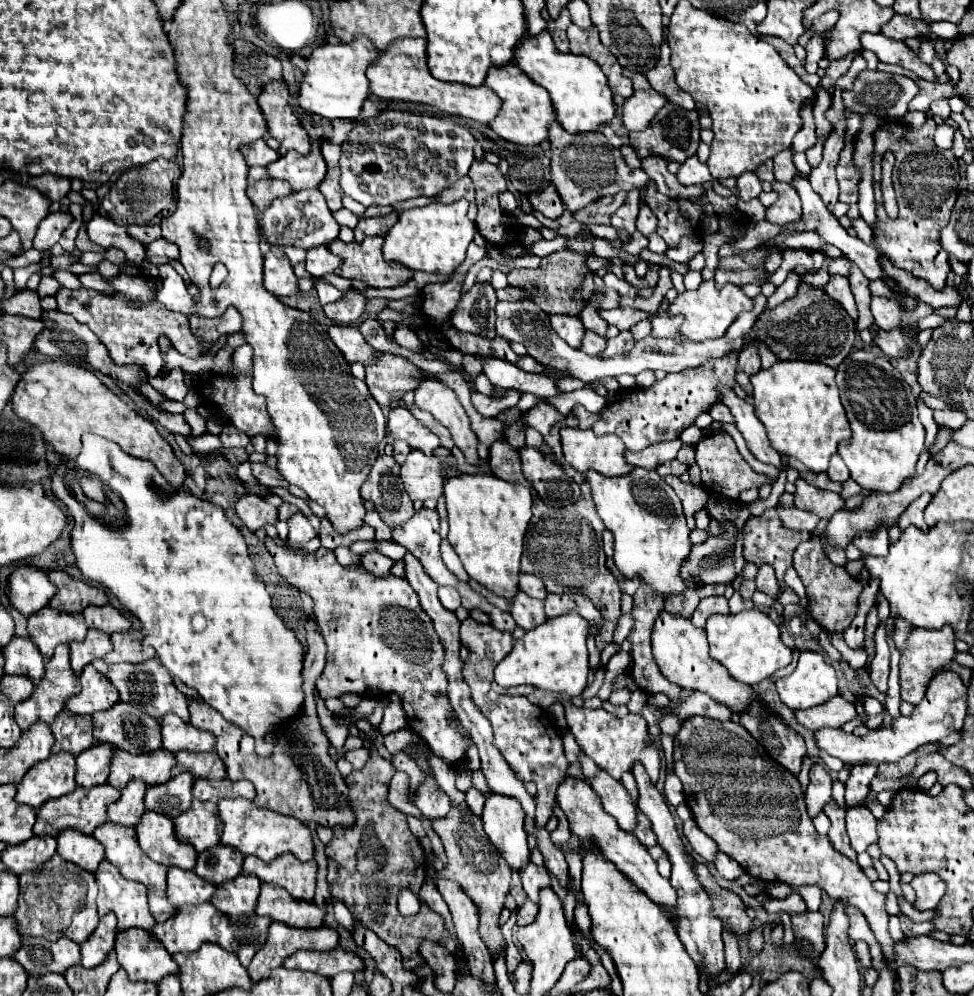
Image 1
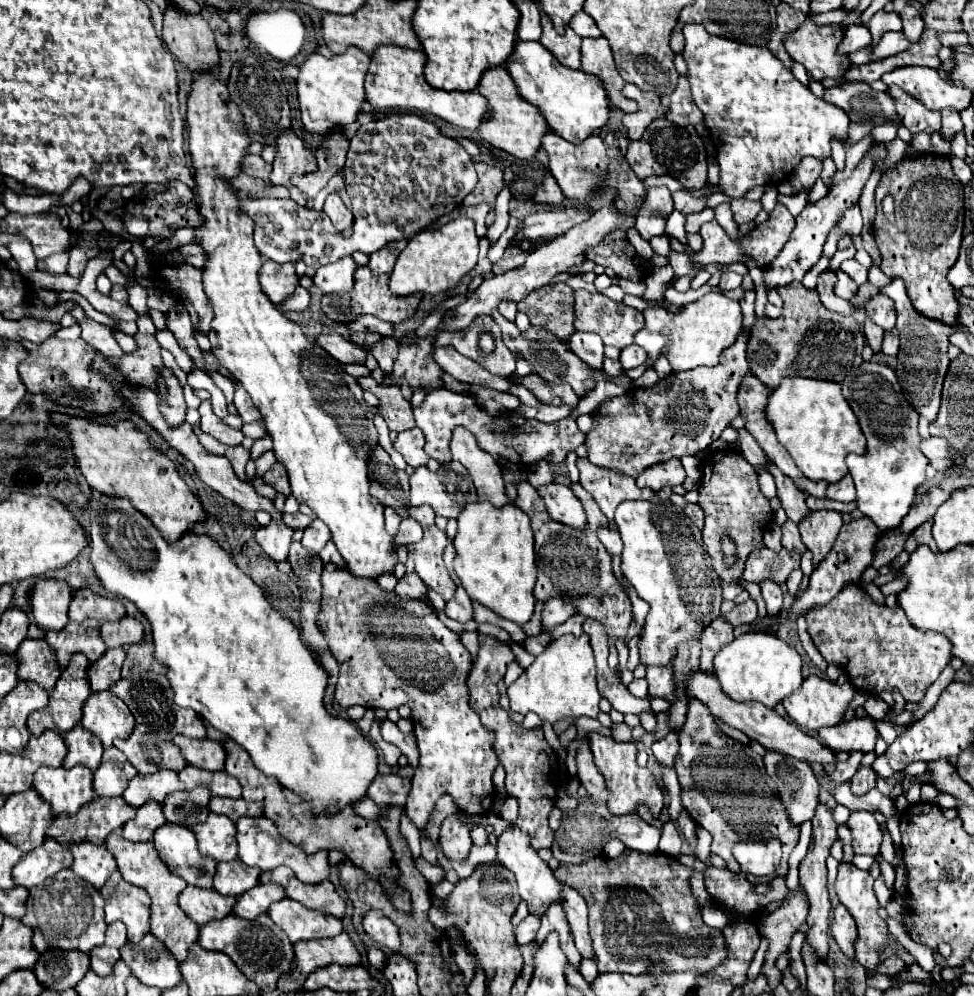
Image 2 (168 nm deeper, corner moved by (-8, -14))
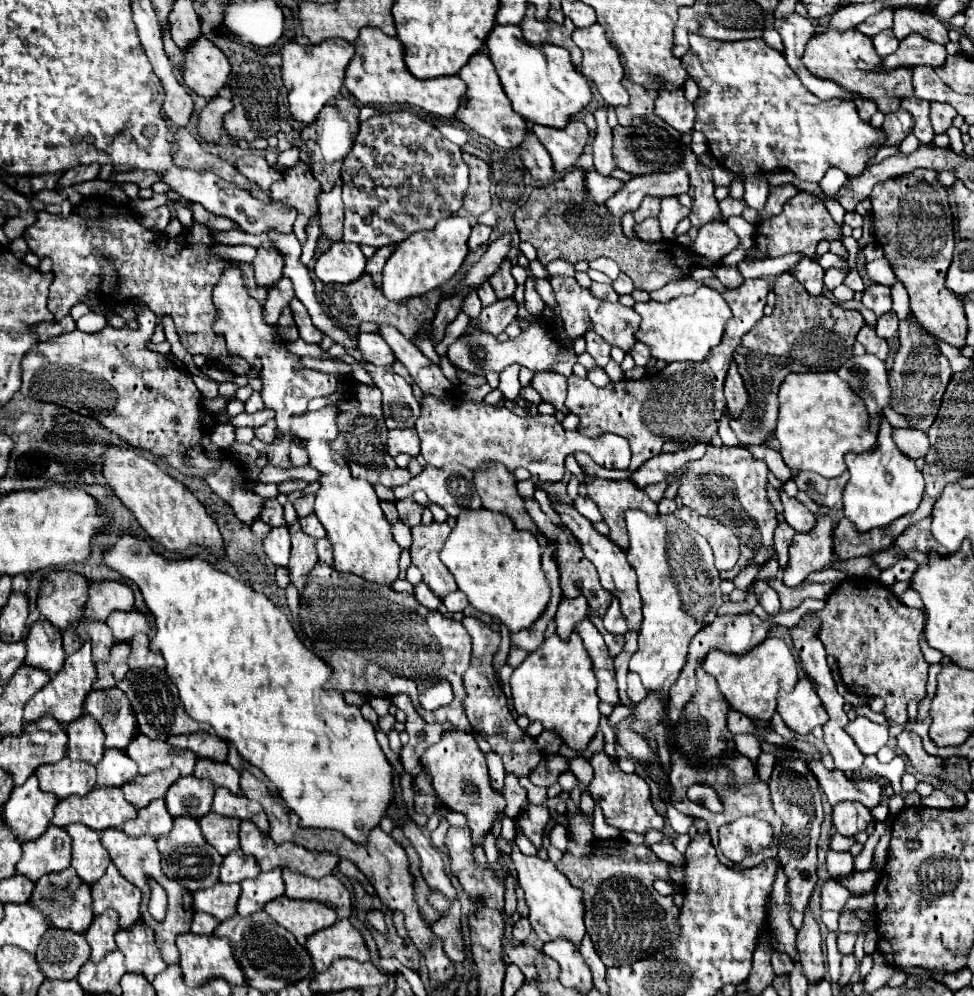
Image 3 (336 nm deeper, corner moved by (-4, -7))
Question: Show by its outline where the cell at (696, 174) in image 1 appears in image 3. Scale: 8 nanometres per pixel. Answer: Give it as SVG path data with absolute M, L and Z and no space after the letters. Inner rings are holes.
M675 196L661 200L661 212L659 212L659 222L661 222L661 230L663 230L663 238L665 240L673 240L675 234L675 226L689 216L689 208L683 208L679 204L679 200Z

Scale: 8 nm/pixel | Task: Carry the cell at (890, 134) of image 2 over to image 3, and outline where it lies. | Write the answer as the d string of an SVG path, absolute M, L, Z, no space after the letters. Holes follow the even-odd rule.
M849 30L849 32L825 32L825 34L817 34L809 40L809 44L805 46L805 54L803 54L803 64L807 66L807 70L821 78L821 80L831 80L835 84L839 84L841 88L845 88L847 92L859 94L861 98L873 100L877 102L879 110L889 114L893 110L900 108L901 100L911 96L913 88L911 88L911 68L893 68L893 70L861 70L857 68L857 60L863 60L867 64L873 66L881 66L881 58L877 56L871 38L867 38L865 34L857 32L857 30Z

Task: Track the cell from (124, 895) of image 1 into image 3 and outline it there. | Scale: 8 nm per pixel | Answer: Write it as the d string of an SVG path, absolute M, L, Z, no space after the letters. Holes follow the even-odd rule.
M109 864L105 876L91 884L93 892L93 912L101 914L107 908L113 908L119 914L121 928L129 928L139 920L139 902L141 890L129 884L113 864Z

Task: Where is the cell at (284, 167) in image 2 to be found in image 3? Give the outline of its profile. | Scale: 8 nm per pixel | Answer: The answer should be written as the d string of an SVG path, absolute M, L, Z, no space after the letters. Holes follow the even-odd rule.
M297 162L283 174L283 180L271 186L271 200L281 202L297 212L297 220L293 224L293 234L303 244L307 240L307 224L317 214L317 196L321 192L321 184L309 172L309 166Z

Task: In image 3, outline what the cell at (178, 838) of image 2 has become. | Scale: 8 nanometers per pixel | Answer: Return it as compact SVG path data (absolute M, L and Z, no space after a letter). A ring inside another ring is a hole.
M179 816L173 822L173 830L161 838L157 838L157 848L161 852L161 868L167 878L179 882L185 890L197 892L211 888L219 882L219 866L223 862L223 856L209 844L205 844L205 838L201 834L201 828L195 818L191 816Z

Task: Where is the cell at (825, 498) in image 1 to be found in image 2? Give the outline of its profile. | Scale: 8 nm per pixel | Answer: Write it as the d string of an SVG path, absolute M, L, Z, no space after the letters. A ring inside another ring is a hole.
M811 511L799 523L801 539L807 545L807 549L813 551L815 565L831 551L841 527L843 519L837 511Z

